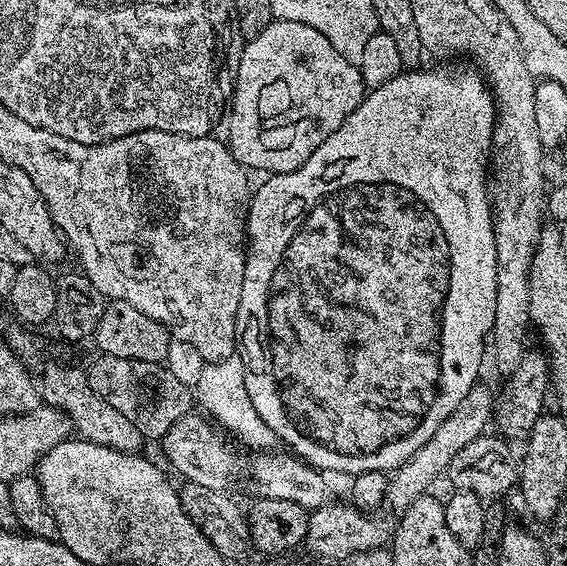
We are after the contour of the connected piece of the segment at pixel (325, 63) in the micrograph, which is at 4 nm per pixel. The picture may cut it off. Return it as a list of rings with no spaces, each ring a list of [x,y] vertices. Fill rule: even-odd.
[[[275,19],[260,37],[249,40],[242,48],[234,98],[229,104],[229,149],[236,161],[251,172],[286,175],[300,169],[317,147],[344,125],[346,118],[360,106],[367,91],[357,63],[340,57],[324,33],[312,29],[312,25],[300,25],[300,21]]]

